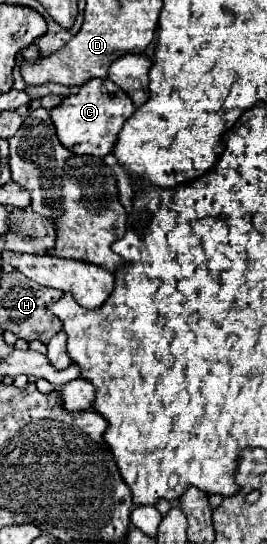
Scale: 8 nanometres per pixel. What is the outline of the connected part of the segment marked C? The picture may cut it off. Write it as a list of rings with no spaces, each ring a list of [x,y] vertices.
[[[93,79],[87,81],[75,95],[65,97],[59,107],[51,109],[49,115],[65,149],[73,151],[75,155],[105,157],[113,151],[117,135],[133,111],[135,107],[123,89],[109,79]]]

